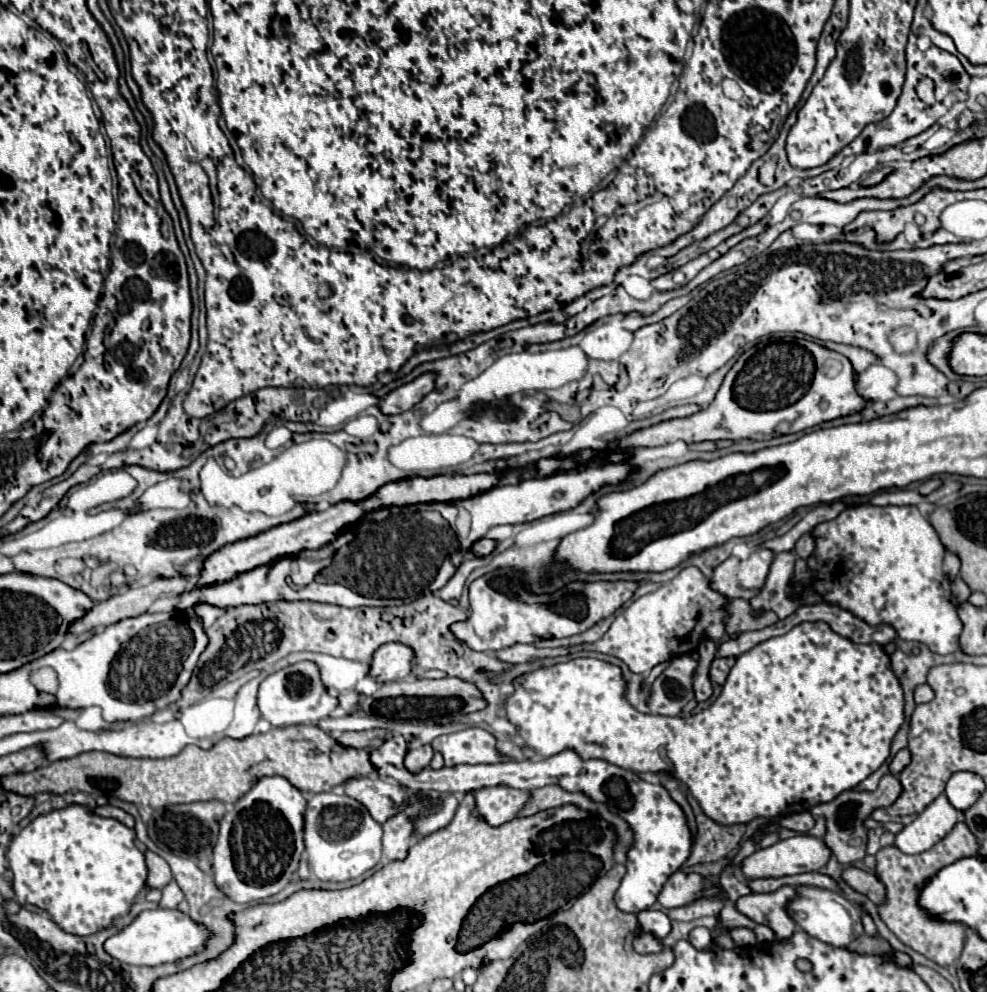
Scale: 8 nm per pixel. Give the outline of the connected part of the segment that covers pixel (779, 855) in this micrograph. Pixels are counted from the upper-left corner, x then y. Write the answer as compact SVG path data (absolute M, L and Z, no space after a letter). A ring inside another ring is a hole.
M795 835L791 839L781 839L775 845L767 849L759 849L753 855L749 855L741 863L741 873L745 879L759 879L759 877L783 877L783 875L797 875L807 871L819 871L827 865L831 857L829 847L825 847L825 841L813 835Z

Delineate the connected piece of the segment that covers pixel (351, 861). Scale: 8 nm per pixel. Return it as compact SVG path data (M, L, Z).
M317 793L309 797L305 811L305 851L313 875L321 881L347 881L361 877L381 861L383 829L365 807L337 793Z

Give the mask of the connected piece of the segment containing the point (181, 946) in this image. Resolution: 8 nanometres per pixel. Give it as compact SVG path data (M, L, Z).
M155 909L155 911L141 911L125 929L117 935L111 935L103 947L109 955L113 955L121 963L129 965L161 965L181 961L197 951L203 949L203 939L209 937L209 931L195 923L189 915L177 909Z

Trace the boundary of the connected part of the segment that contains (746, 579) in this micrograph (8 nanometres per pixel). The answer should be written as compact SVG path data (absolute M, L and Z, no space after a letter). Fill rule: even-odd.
M757 549L743 561L731 555L729 559L725 559L713 569L709 583L717 593L725 595L727 599L749 601L761 591L765 577L769 573L773 555L775 553L769 549Z

